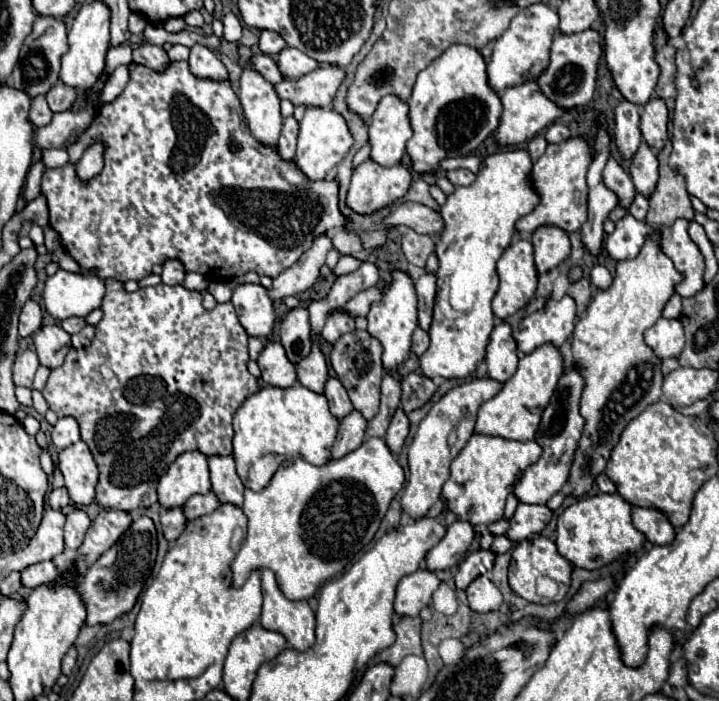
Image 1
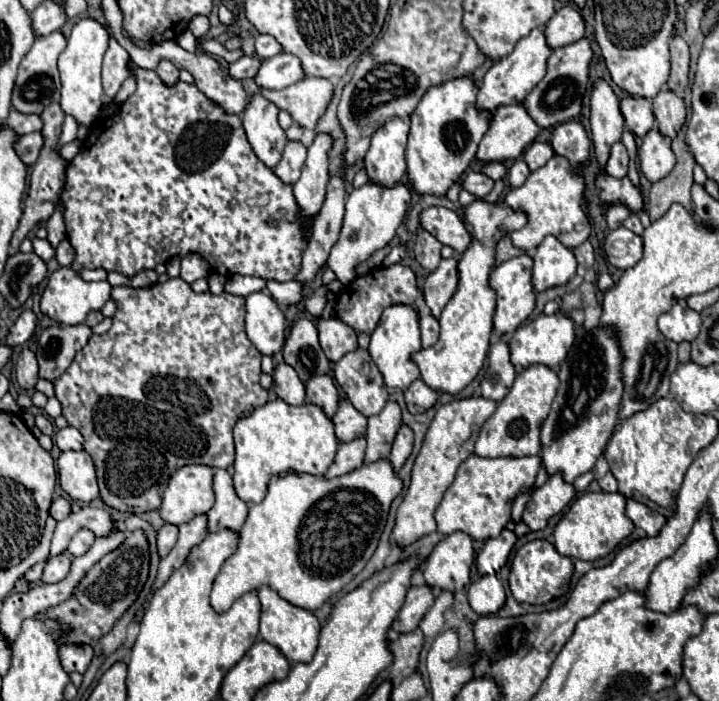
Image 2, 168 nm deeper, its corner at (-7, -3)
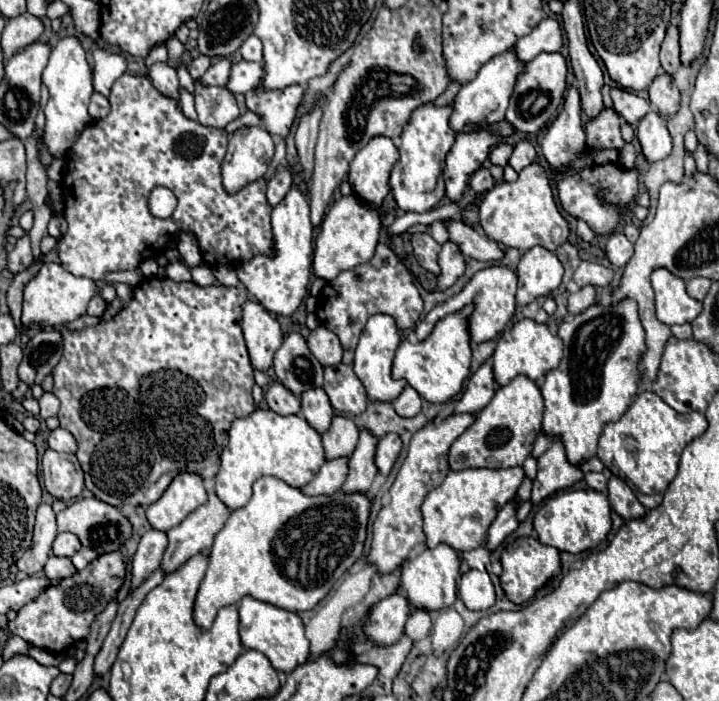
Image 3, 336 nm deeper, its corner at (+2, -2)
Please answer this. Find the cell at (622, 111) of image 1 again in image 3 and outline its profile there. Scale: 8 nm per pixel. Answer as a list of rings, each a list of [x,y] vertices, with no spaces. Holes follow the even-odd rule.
[[[611,88],[611,100],[613,100],[615,112],[617,112],[625,122],[629,122],[631,126],[637,126],[637,122],[639,122],[647,112],[651,112],[651,102],[649,102],[649,100],[637,96],[635,92],[623,90],[623,88]]]

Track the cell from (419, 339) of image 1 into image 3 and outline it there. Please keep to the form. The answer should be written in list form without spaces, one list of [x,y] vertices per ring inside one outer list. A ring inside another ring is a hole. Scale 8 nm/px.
[[[509,266],[483,268],[469,280],[469,284],[457,296],[451,296],[447,302],[437,304],[423,320],[419,320],[417,326],[415,326],[415,334],[417,334],[419,340],[425,340],[431,334],[437,320],[441,320],[443,316],[447,316],[451,312],[461,310],[465,304],[475,304],[475,310],[469,318],[471,340],[477,342],[477,344],[485,342],[485,340],[493,340],[495,336],[499,336],[503,332],[503,328],[511,322],[511,318],[515,314],[515,308],[517,308],[515,292],[517,292],[517,274],[515,274],[515,270],[511,270]]]

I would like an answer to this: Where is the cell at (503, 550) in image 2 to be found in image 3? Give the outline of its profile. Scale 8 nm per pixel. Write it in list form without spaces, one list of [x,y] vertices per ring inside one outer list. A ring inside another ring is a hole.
[[[509,502],[509,504],[505,504],[505,506],[499,510],[497,518],[493,520],[493,524],[491,524],[489,532],[487,532],[485,548],[487,548],[489,552],[493,552],[511,532],[517,530],[519,522],[517,522],[517,518],[515,518],[515,510],[517,510],[515,502]]]

